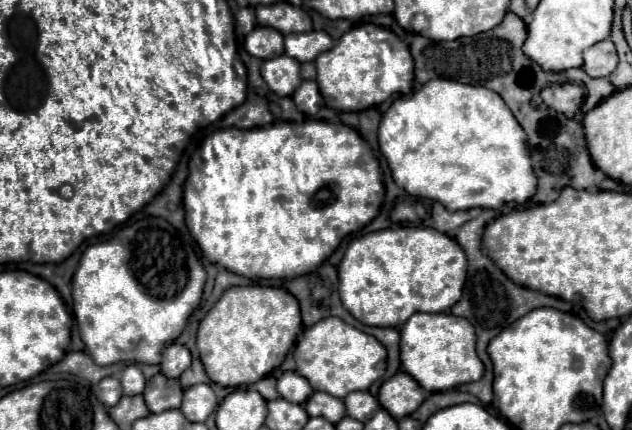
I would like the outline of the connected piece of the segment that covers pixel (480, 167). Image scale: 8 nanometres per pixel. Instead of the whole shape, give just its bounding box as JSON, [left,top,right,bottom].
[379,79,537,211]

